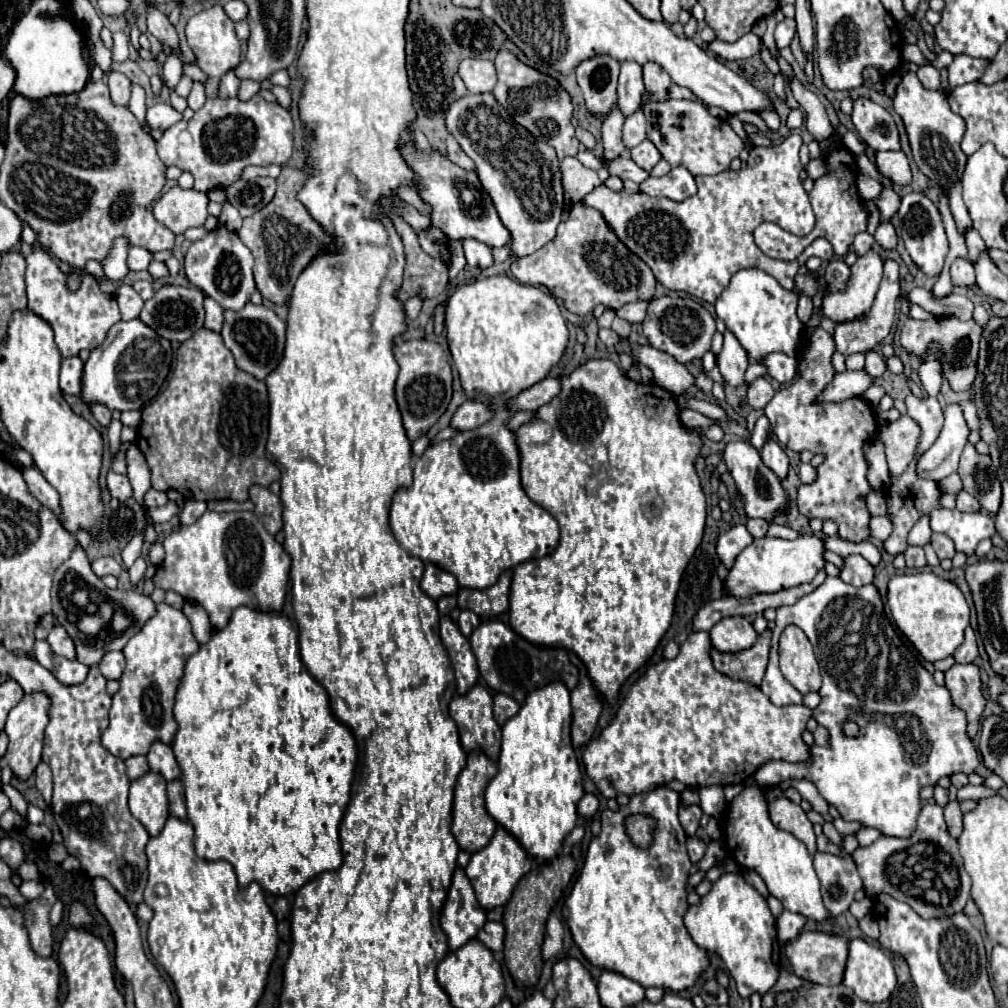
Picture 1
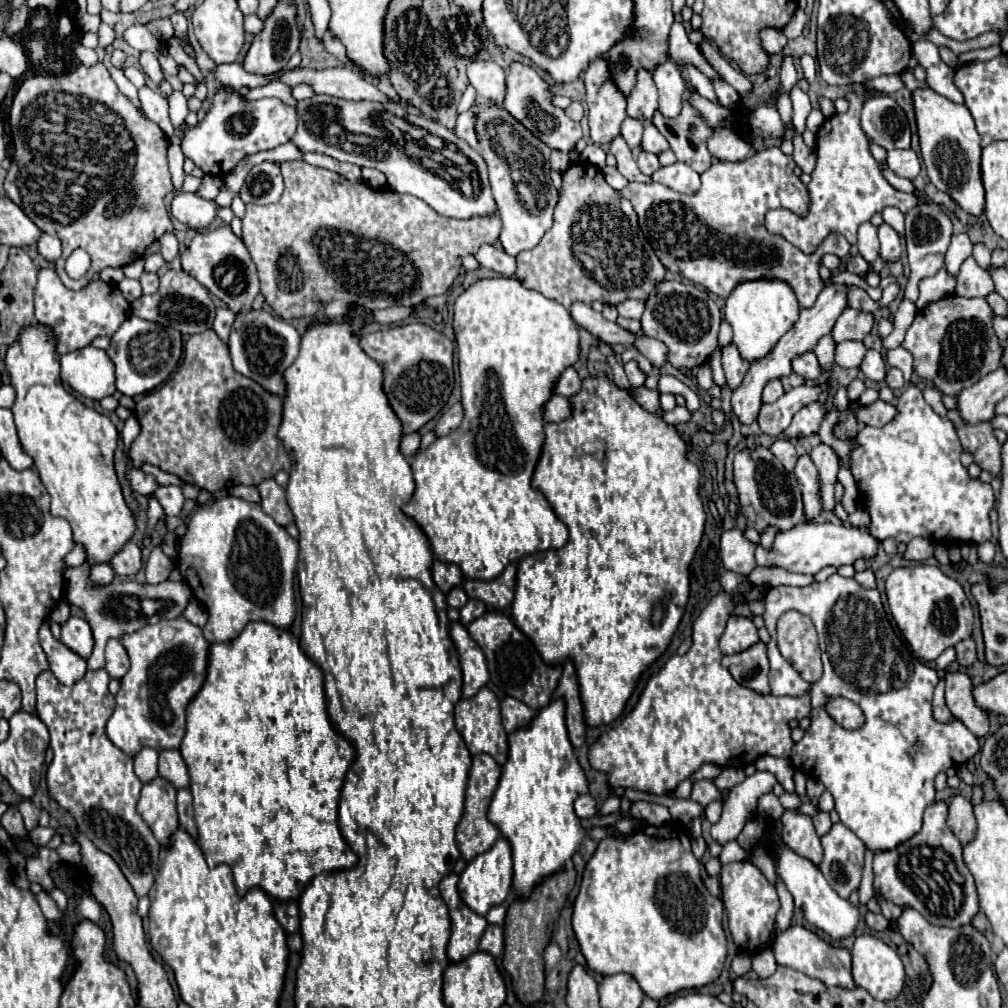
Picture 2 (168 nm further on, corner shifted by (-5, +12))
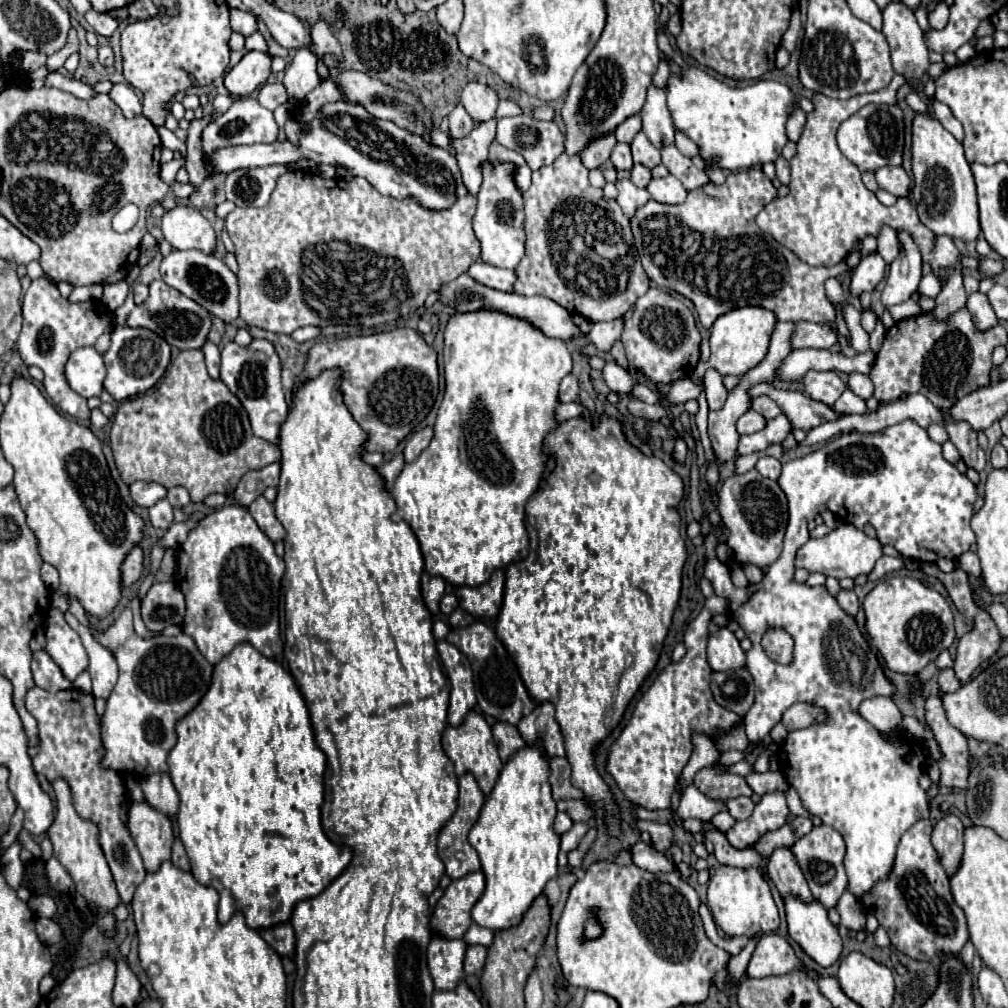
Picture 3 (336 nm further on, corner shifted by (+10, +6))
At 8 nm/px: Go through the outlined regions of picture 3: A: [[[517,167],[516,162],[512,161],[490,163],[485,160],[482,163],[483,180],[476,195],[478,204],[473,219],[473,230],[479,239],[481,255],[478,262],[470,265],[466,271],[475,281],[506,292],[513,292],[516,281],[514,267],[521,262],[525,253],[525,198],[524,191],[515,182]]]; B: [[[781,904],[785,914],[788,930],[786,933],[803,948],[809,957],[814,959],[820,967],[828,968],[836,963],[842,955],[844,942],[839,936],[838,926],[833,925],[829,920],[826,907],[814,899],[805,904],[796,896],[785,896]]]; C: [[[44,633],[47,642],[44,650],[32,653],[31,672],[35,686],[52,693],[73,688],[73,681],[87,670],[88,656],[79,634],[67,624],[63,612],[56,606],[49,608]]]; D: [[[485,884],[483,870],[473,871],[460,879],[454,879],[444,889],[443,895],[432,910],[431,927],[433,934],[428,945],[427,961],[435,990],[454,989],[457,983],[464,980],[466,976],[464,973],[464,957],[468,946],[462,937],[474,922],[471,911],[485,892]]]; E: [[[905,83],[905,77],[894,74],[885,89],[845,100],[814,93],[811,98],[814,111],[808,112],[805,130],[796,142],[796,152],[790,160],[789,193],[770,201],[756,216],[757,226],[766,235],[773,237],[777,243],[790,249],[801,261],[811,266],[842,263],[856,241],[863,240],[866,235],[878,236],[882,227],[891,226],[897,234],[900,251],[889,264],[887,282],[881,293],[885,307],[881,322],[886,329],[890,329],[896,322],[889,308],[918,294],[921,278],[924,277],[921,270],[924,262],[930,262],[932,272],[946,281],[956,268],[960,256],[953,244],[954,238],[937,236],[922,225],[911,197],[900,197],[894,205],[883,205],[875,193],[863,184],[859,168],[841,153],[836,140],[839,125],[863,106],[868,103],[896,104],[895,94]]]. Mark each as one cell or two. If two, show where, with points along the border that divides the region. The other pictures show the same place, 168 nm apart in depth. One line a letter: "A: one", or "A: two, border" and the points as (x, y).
A: two, border (479, 259), (498, 267), (513, 269)
B: one
C: two, border (44, 649), (60, 670), (72, 681)
D: two, border (433, 933), (436, 931), (449, 938), (461, 938)
E: two, border (896, 232), (899, 229), (904, 229), (912, 237), (924, 261)

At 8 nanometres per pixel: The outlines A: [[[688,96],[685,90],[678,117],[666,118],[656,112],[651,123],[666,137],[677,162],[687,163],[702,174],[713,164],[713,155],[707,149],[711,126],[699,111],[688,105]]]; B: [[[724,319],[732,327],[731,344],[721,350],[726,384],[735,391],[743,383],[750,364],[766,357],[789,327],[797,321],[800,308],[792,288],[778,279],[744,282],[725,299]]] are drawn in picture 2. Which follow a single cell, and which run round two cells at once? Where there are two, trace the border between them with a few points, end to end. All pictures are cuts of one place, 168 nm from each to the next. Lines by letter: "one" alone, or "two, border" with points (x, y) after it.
A: one
B: two, border (730, 344), (739, 354), (750, 363)

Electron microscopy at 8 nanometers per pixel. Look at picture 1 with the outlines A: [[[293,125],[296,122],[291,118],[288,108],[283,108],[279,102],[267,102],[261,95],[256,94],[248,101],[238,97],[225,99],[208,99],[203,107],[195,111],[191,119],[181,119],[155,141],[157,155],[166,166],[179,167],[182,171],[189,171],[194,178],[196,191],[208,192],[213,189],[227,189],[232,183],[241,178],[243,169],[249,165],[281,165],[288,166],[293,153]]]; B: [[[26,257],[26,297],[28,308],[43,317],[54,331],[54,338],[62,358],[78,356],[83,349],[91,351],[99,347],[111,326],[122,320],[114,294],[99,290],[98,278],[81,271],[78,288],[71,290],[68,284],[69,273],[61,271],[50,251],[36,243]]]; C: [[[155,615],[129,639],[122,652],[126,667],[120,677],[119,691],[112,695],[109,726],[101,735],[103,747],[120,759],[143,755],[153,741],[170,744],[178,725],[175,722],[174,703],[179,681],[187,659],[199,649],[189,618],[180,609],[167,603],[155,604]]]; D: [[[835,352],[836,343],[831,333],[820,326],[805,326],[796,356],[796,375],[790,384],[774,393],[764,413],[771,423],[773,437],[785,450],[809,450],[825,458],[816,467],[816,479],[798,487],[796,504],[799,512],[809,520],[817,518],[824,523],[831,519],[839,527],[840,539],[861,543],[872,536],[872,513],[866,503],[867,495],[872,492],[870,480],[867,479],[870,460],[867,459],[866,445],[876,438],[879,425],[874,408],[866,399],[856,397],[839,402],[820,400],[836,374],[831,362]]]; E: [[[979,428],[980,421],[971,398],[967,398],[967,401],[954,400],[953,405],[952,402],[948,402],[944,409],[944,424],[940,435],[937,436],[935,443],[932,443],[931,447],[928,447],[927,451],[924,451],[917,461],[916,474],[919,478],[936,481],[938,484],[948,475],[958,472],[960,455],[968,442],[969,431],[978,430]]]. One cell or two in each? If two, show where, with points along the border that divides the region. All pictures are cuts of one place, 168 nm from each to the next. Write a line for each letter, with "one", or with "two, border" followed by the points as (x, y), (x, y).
A: one
B: one
C: one
D: one
E: two, border (958, 401), (957, 404), (961, 409), (966, 427), (969, 430)

